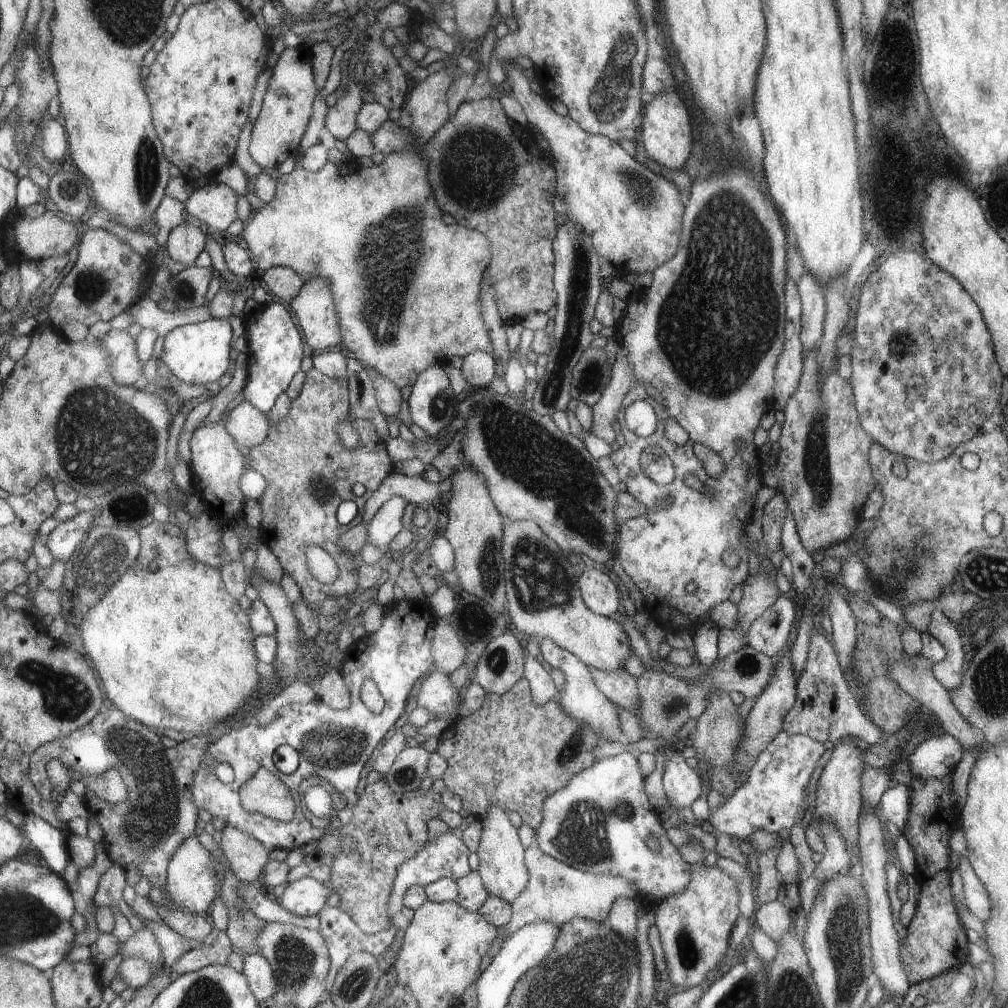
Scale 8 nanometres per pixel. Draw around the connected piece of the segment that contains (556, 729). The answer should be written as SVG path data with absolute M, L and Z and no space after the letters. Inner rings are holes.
M521 678L520 681L512 687L512 689L504 694L497 695L494 693L485 693L483 704L479 710L475 710L475 712L471 712L471 714L467 714L465 717L457 717L452 720L451 724L445 728L441 734L439 734L435 753L439 754L441 758L445 758L446 768L440 778L443 780L443 784L445 784L445 790L449 790L461 799L461 808L464 814L471 814L480 821L485 818L485 814L487 814L489 806L497 806L497 808L501 808L501 810L505 812L507 812L507 810L516 812L521 818L522 824L529 826L531 830L535 830L543 821L544 802L549 797L552 797L557 790L560 790L568 785L571 779L576 777L581 770L589 768L593 762L597 762L597 760L599 760L592 754L592 749L599 744L602 744L599 734L595 734L595 732L593 732L587 724L577 722L575 718L567 716L567 714L561 710L561 704L559 704L559 690L556 690L551 700L547 700L545 704L541 704L541 706L539 706L539 704L535 704L535 702L533 702L533 698L531 698L531 690L529 689L527 680Z

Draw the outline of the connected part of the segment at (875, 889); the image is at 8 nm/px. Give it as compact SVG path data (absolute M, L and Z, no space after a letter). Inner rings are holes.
M862 804L860 810L858 840L860 863L861 868L863 868L861 880L865 889L865 898L868 898L869 948L873 952L873 972L875 972L876 979L883 988L884 996L899 999L901 1001L900 1006L904 1006L909 1002L905 1000L909 984L905 972L903 972L903 964L899 960L898 935L891 919L891 908L886 890L886 875L883 869L885 862L893 858L891 850L883 844L883 830L879 826L877 815L873 814L873 810L867 804Z

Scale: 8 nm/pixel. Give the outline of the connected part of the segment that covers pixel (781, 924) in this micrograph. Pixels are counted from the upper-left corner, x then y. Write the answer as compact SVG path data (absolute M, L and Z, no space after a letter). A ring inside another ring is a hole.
M771 901L758 904L752 925L758 926L763 934L767 934L775 946L779 946L779 940L789 930L792 921L790 910L787 910L779 901Z

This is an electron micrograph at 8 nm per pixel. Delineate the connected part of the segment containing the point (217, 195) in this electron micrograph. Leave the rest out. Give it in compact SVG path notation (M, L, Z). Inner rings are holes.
M211 180L206 186L198 187L191 194L186 203L186 211L190 219L200 223L204 227L209 227L214 231L226 231L235 220L237 220L237 204L239 204L239 196L233 188L229 188L227 184L218 183Z

